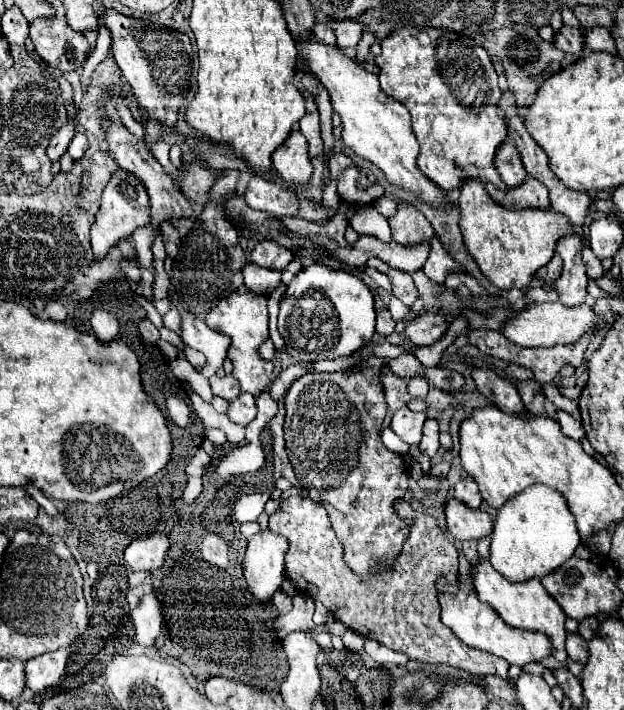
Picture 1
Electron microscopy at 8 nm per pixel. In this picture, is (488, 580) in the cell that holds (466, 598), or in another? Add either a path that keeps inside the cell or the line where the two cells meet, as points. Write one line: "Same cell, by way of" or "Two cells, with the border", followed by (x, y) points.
Two cells, with the border (475, 565), (473, 582), (479, 600), (490, 604), (507, 624), (515, 628), (537, 631), (546, 636)

